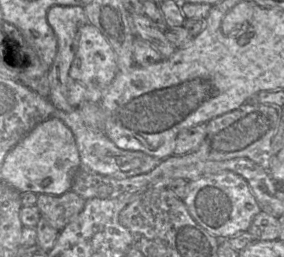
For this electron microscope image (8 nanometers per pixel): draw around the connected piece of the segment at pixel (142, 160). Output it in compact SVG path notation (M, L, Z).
M55 108L53 116L67 125L75 137L81 160L79 170L91 171L116 179L124 179L149 173L157 167L162 160L157 157L147 155L141 151L120 149L104 132L93 131L86 127L76 110L73 112L65 112Z

